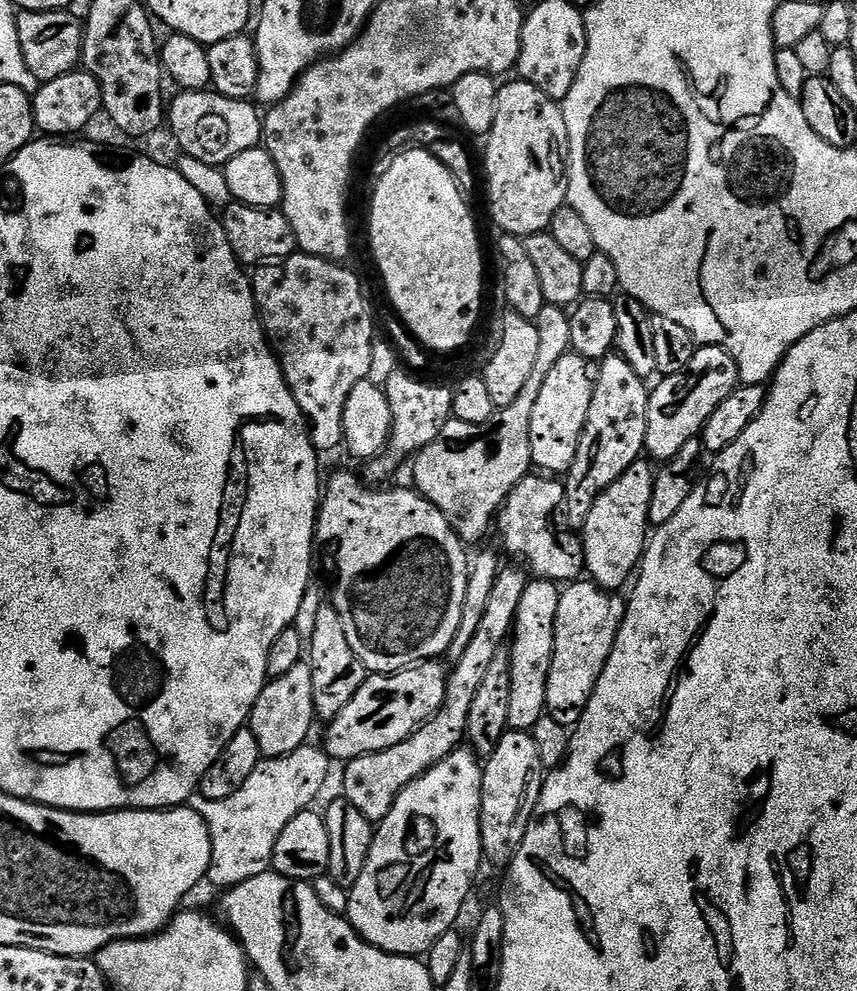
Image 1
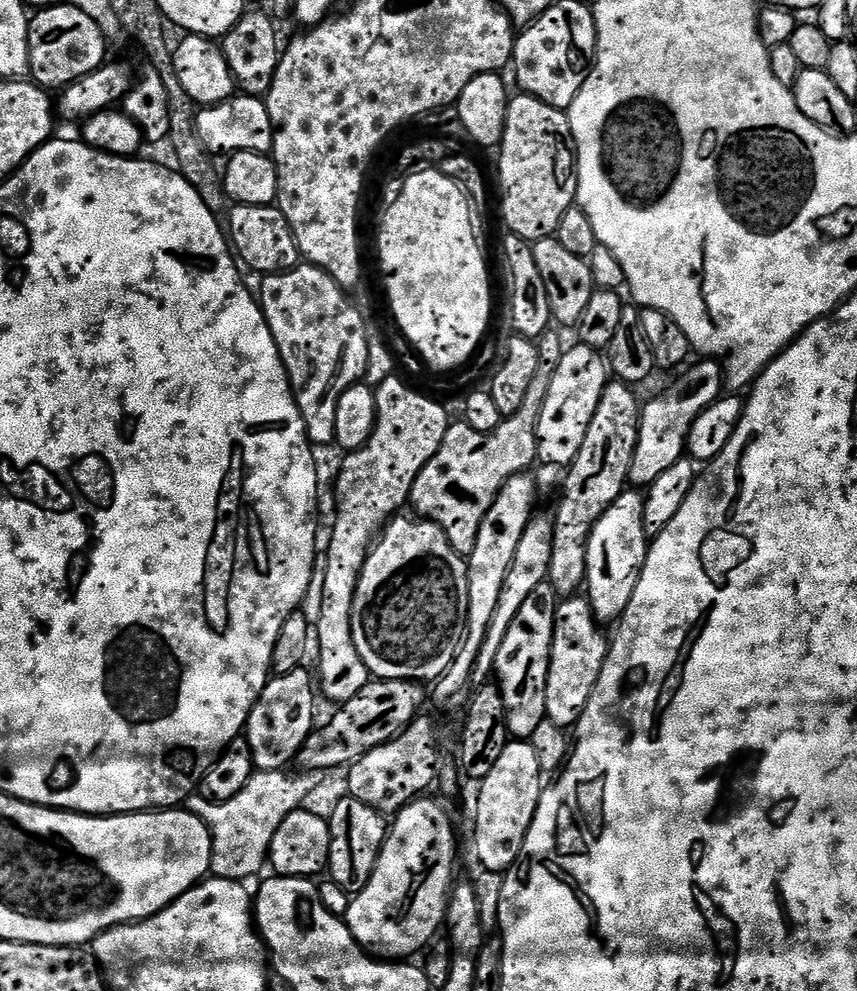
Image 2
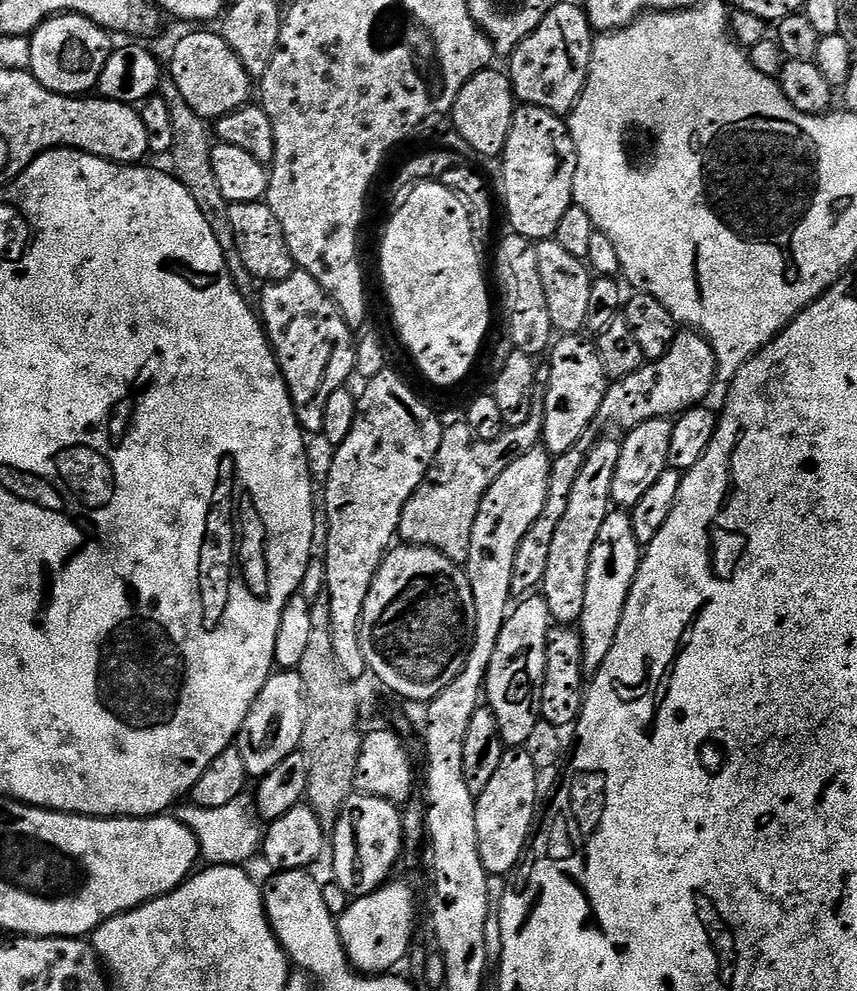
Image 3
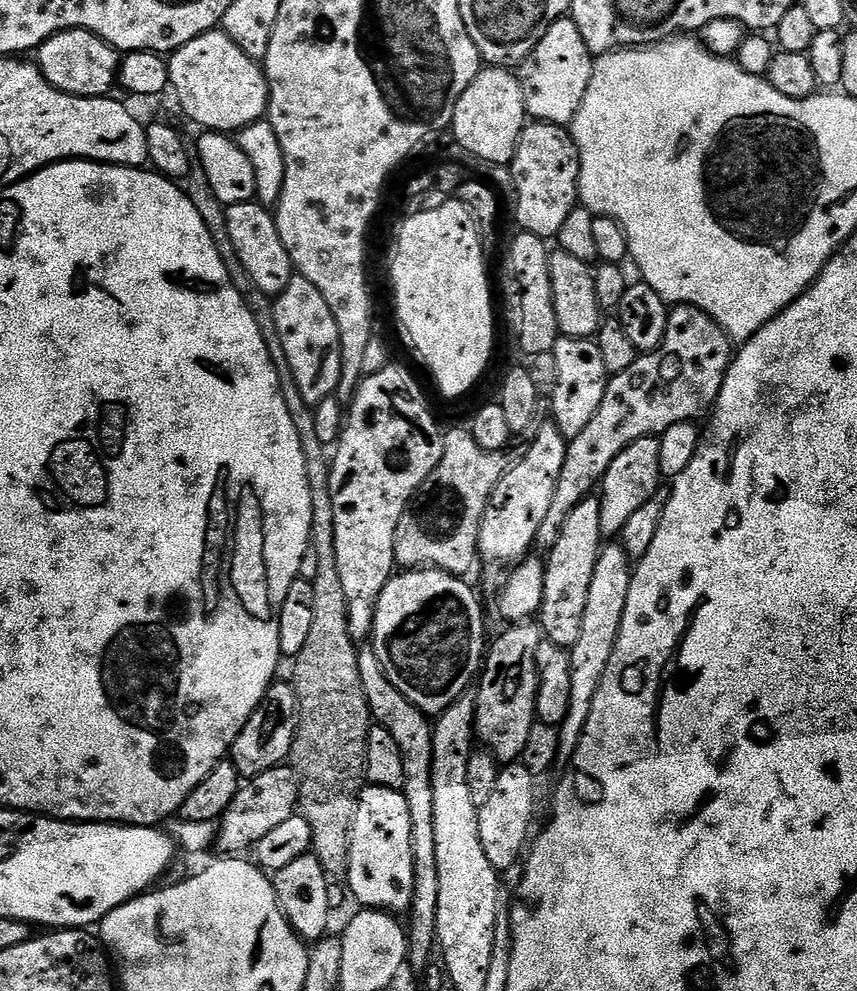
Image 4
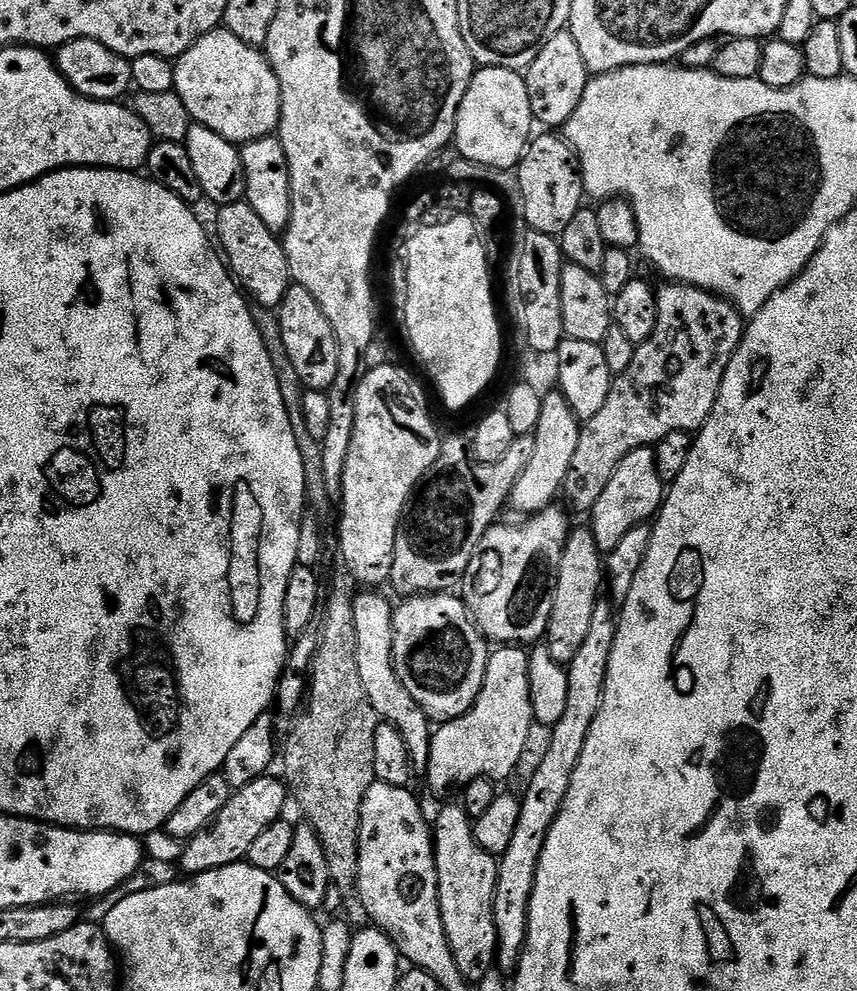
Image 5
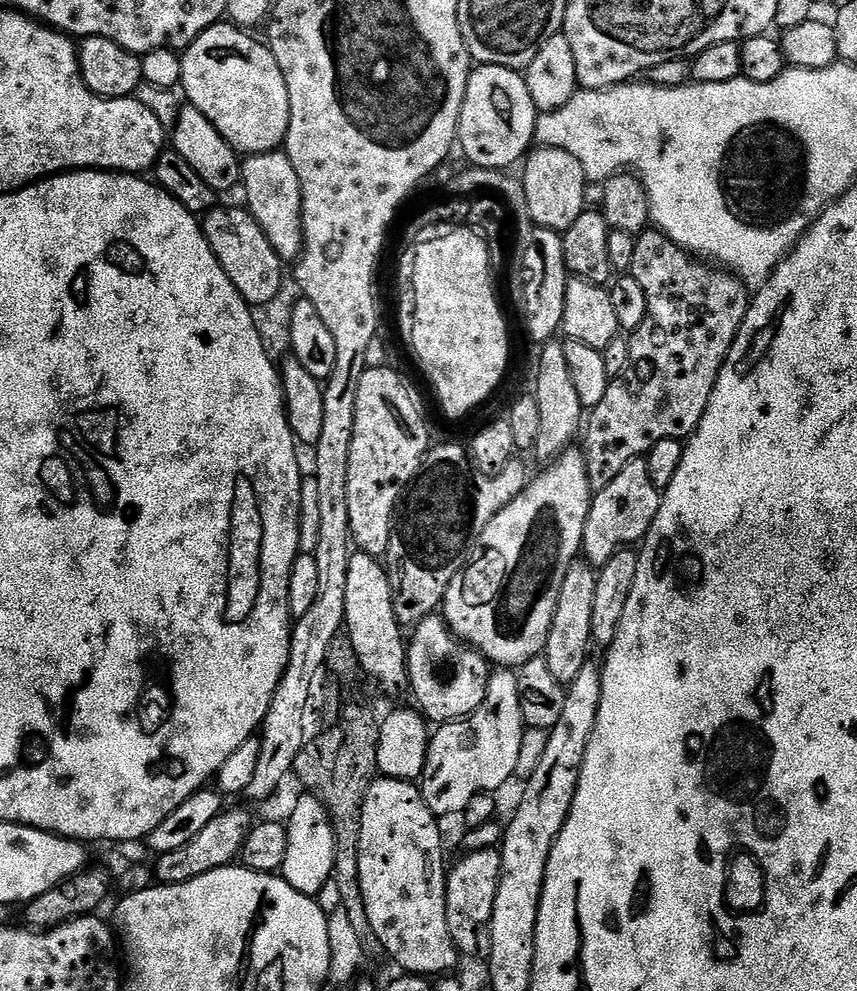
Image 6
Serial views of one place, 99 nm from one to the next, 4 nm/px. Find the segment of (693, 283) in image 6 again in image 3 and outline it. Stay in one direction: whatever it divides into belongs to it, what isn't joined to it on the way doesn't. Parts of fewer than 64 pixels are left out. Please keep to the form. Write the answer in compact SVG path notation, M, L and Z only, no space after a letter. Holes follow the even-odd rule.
M691 330L677 331L670 350L662 358L649 360L634 374L621 380L613 380L608 385L602 398L602 406L598 406L598 414L594 422L578 438L575 448L566 450L566 454L555 457L550 470L550 490L546 494L546 506L542 506L542 514L538 514L538 522L526 530L526 538L518 546L518 554L514 556L512 571L512 594L520 598L533 590L539 589L544 583L546 565L550 555L554 534L566 515L566 505L570 503L570 492L574 490L574 482L582 471L588 457L588 451L605 435L607 428L621 428L621 433L628 433L642 422L661 418L675 418L681 412L703 405L704 400L712 392L712 383L717 383L716 355L710 342L699 332Z

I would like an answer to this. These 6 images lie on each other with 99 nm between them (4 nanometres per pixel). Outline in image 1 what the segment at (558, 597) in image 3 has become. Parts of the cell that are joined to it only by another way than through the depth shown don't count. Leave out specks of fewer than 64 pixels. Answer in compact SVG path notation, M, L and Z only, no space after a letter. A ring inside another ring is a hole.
M609 354L605 360L599 361L594 398L590 398L590 414L586 414L578 454L574 454L574 466L570 466L562 480L566 520L573 529L583 529L594 502L598 502L603 492L645 455L650 388L644 384L647 384L645 377L634 374L630 362L619 354Z

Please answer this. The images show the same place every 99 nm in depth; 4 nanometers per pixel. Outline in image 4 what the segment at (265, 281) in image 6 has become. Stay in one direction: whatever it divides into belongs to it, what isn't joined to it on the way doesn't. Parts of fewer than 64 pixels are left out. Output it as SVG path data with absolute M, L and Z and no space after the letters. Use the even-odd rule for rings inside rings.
M256 200L227 205L224 213L227 247L232 247L237 262L244 267L244 272L252 279L253 286L258 291L265 292L269 298L280 296L282 290L290 286L294 269L290 262L290 254L286 254L286 246L282 246L275 215Z

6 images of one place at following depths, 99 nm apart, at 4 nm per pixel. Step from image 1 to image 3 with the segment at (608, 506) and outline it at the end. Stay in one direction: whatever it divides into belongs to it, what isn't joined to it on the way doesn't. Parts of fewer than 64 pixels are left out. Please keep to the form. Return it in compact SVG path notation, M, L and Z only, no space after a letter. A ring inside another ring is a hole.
M609 511L602 530L598 530L598 542L590 553L590 570L586 573L586 598L582 602L582 614L578 631L582 638L582 662L584 671L595 672L606 662L614 638L618 638L618 625L622 623L622 610L626 610L626 598L634 586L634 578L640 569L642 546L634 534L632 517L627 511Z

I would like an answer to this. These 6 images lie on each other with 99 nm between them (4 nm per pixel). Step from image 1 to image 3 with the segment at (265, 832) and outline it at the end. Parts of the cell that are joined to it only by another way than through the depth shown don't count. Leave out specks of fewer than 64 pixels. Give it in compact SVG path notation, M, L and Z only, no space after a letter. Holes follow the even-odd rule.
M251 795L234 798L234 802L218 806L215 810L184 802L175 809L174 815L178 822L182 822L182 826L186 826L186 830L190 830L190 834L194 834L205 865L222 868L244 866L255 852L257 855L261 851L262 821L256 814L256 805Z

